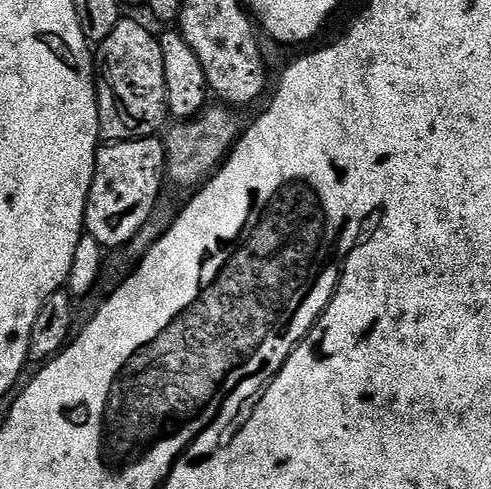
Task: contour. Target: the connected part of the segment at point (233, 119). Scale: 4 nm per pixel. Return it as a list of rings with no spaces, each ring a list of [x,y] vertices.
[[[231,106],[208,107],[198,116],[176,123],[175,129],[165,136],[167,149],[166,175],[175,184],[183,188],[198,189],[207,183],[219,171],[224,160],[227,159],[235,141],[241,135],[241,126],[237,124],[236,109]]]

